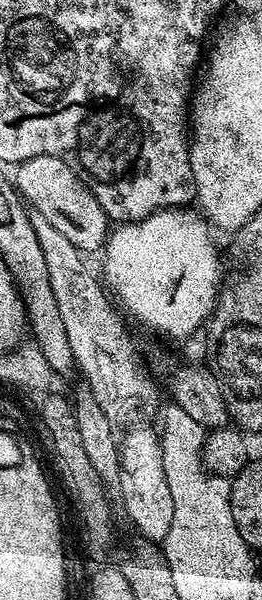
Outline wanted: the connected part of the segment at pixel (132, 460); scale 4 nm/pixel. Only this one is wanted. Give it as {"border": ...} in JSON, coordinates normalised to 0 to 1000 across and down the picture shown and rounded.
{"border":[[[573,712],[500,713],[458,735],[458,798],[450,817],[466,842],[534,885],[546,900],[615,907],[660,875],[664,832],[653,830],[645,805],[634,803],[630,778],[607,723]]]}

